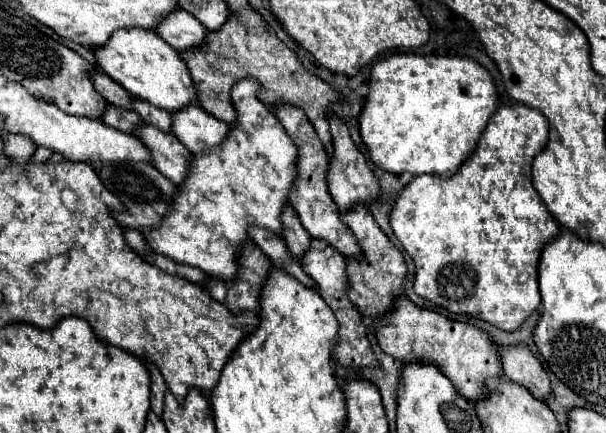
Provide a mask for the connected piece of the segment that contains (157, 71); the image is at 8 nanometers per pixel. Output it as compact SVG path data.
M146 29L116 31L110 37L110 41L104 47L98 47L94 53L98 65L104 69L106 75L110 75L114 81L126 87L126 91L148 101L154 107L176 113L186 109L188 105L198 103L196 97L198 91L194 87L194 81L190 81L190 71L182 55L174 47L170 47L156 31Z

